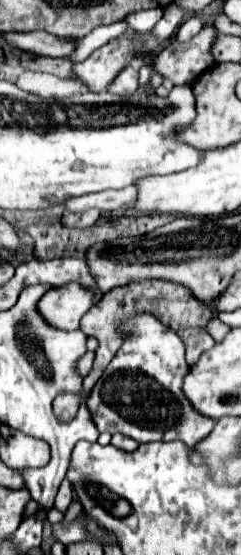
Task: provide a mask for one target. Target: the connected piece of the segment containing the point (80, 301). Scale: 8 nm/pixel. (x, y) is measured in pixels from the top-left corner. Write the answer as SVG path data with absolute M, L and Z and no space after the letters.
M67 283L57 289L49 289L39 305L41 317L55 329L75 331L79 329L81 317L91 309L91 295L83 291L79 283Z

